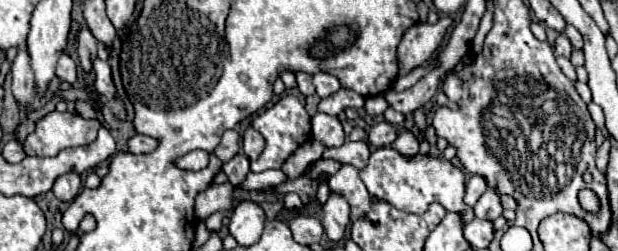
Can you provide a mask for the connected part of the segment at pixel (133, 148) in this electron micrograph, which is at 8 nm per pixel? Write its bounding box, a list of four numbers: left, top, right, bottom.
[128,134,158,154]

